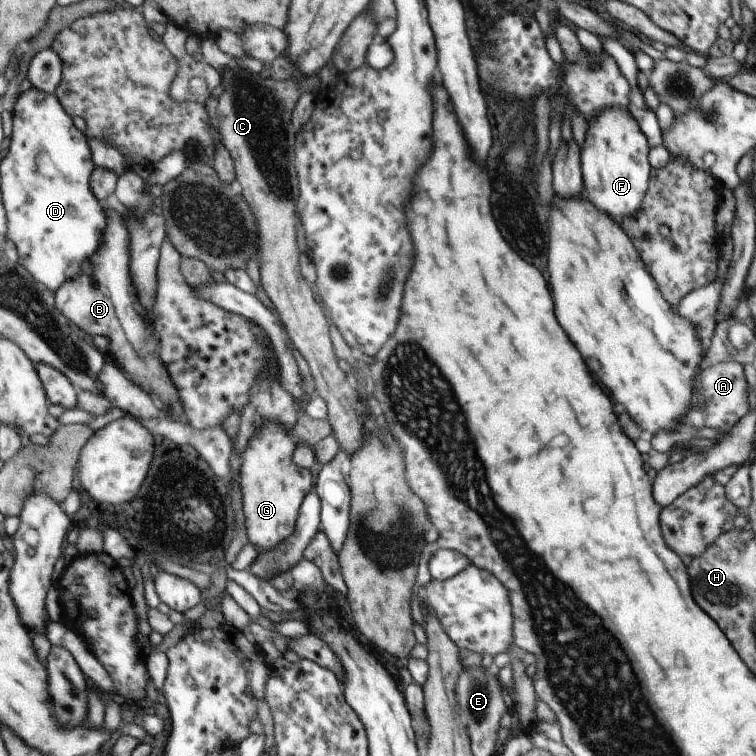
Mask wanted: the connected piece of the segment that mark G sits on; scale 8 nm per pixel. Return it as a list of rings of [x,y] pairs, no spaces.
[[[269,421],[250,440],[246,450],[240,456],[241,466],[239,468],[238,482],[241,488],[247,544],[253,546],[257,555],[275,549],[294,534],[294,530],[297,528],[298,510],[301,508],[304,498],[309,493],[309,488],[311,488],[311,476],[309,476],[307,469],[297,468],[289,460],[293,448],[295,448],[295,440],[291,438],[290,432],[274,421]]]

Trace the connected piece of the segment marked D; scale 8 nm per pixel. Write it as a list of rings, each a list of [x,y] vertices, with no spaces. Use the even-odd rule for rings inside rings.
[[[33,88],[26,91],[15,104],[13,130],[8,153],[2,160],[2,198],[9,216],[9,238],[19,248],[20,263],[34,280],[48,290],[57,292],[68,281],[78,280],[81,266],[105,242],[108,213],[101,206],[91,187],[96,165],[85,132],[75,127],[58,97]]]

